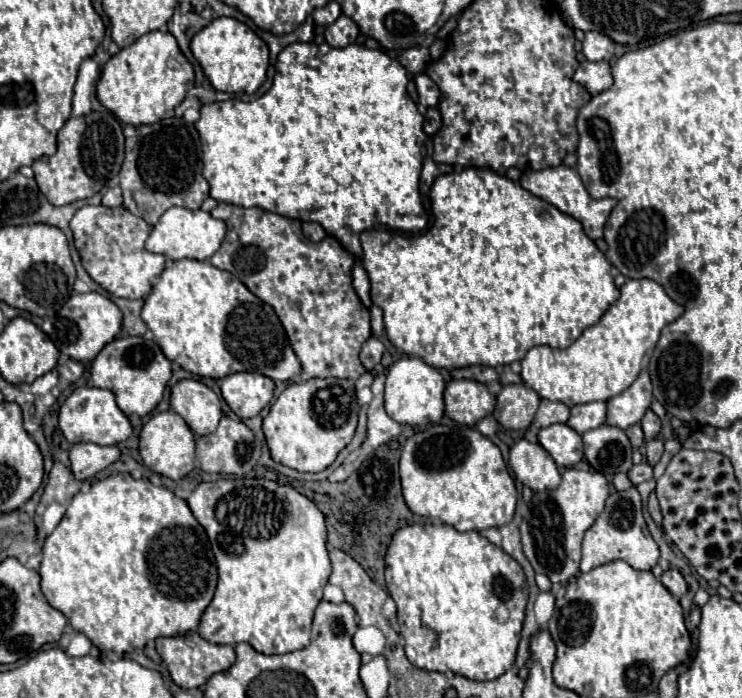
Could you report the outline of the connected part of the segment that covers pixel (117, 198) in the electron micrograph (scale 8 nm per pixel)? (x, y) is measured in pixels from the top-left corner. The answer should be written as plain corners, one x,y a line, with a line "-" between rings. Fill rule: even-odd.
115,185
115,187
109,187
107,193
103,195
103,205
105,207
119,207
123,203
123,197
121,197
121,187

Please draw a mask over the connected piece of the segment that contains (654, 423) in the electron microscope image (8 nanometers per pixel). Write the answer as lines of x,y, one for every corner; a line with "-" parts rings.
649,409
643,419
641,419
641,427
643,427
643,433
645,433
645,439
653,439
659,431
661,431
661,419

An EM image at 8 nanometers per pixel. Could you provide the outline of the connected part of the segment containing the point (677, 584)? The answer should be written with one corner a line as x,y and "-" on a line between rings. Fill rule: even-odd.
667,569
663,575
661,575
661,583
671,591
673,597
681,597
687,593
687,583
683,579
683,575
677,571
677,569

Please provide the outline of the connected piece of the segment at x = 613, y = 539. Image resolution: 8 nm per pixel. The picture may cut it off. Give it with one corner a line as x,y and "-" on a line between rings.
635,487
627,491
611,493
607,497
603,513
595,519
595,523
585,531
585,537
583,537
583,557
581,557
583,573
591,571
593,567
611,563
615,559
625,559
631,567
641,571
651,571
659,559
659,549
647,531
647,525
641,513
641,497

